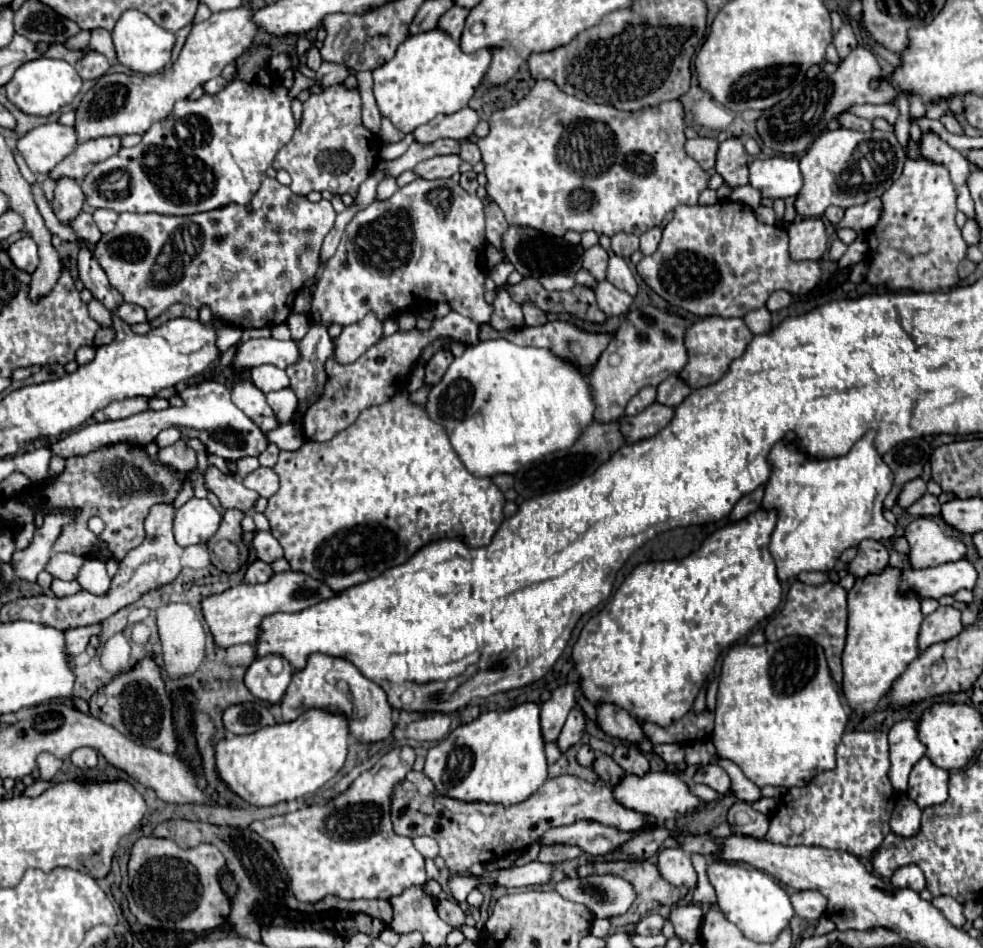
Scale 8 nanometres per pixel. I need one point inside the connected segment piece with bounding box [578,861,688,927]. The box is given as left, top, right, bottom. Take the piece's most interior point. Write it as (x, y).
(652, 892)

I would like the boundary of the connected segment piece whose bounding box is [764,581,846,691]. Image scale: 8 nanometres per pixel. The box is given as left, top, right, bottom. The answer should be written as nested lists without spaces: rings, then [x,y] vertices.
[[[794,581],[788,591],[784,609],[772,621],[768,621],[764,635],[766,635],[766,641],[776,641],[788,635],[800,635],[818,643],[824,649],[830,675],[834,683],[838,683],[838,691],[840,691],[840,683],[842,683],[840,657],[842,657],[844,641],[846,641],[846,591],[840,585],[828,581],[824,585],[812,587],[802,581]]]

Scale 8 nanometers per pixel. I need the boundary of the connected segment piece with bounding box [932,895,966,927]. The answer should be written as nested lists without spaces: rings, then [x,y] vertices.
[[[940,895],[940,897],[934,897],[934,899],[932,899],[932,905],[934,905],[954,927],[962,927],[962,925],[966,923],[966,919],[964,919],[964,915],[962,915],[962,905],[960,905],[956,899],[952,899],[952,897],[948,897],[948,895]]]

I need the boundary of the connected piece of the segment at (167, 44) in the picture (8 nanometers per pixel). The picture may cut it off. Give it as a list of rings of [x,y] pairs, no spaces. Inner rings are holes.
[[[126,11],[116,27],[112,29],[112,41],[114,41],[114,49],[116,49],[116,59],[126,65],[132,71],[138,73],[156,73],[162,71],[164,65],[170,61],[172,55],[172,47],[174,47],[174,35],[166,29],[162,29],[160,25],[156,25],[150,17],[146,17],[140,11]]]

